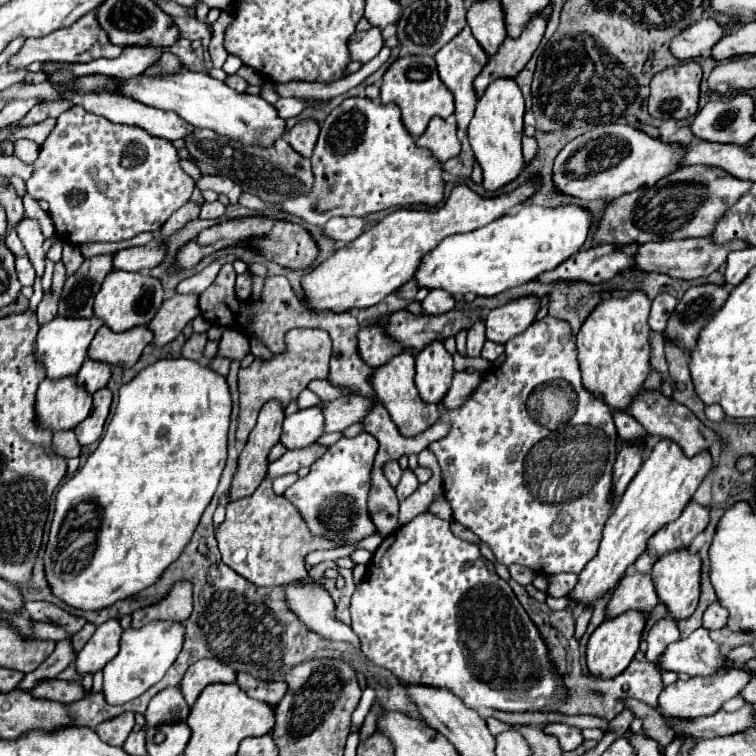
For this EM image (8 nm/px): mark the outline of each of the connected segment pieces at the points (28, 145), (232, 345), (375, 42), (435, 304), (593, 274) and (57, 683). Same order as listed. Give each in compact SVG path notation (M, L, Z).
M17 139L15 141L15 151L13 151L13 157L21 159L23 163L33 163L37 159L37 153L39 153L39 145L29 141L29 139Z
M227 329L219 341L217 357L227 357L227 359L243 359L249 353L249 339L247 335Z
M371 27L369 31L355 31L349 37L349 53L353 61L359 61L361 65L369 63L371 57L375 57L381 47L384 45L384 39L381 37L379 27Z
M433 289L423 299L423 309L427 315L441 315L441 313L451 311L453 307L455 307L453 297L449 297L449 293L445 293L443 289Z
M595 245L587 251L579 251L569 261L563 261L557 269L549 273L541 273L539 281L589 281L601 283L611 279L615 273L633 267L633 259L639 245Z
M43 679L33 687L31 695L41 697L41 699L49 699L49 701L57 701L57 703L71 703L71 701L83 699L89 693L83 689L83 685L79 681Z

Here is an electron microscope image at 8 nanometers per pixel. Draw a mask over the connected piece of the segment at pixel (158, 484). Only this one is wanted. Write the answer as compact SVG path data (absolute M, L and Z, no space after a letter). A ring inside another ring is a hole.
M185 357L147 365L119 389L115 415L99 447L57 491L55 517L43 559L47 581L59 599L77 609L109 607L153 585L179 557L215 495L225 467L231 405L227 379L211 367Z

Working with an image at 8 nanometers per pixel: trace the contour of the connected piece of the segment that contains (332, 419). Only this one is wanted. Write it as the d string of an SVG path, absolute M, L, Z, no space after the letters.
M349 395L339 397L335 401L323 403L325 409L325 433L343 431L353 423L361 423L377 405L373 397L361 397L361 395Z

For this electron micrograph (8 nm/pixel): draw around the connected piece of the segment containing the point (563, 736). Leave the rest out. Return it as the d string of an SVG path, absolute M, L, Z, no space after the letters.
M549 723L545 727L547 733L555 735L559 739L559 745L563 751L571 751L575 747L579 747L583 743L583 735L579 729L575 727L569 727L569 725L563 725L563 723Z

